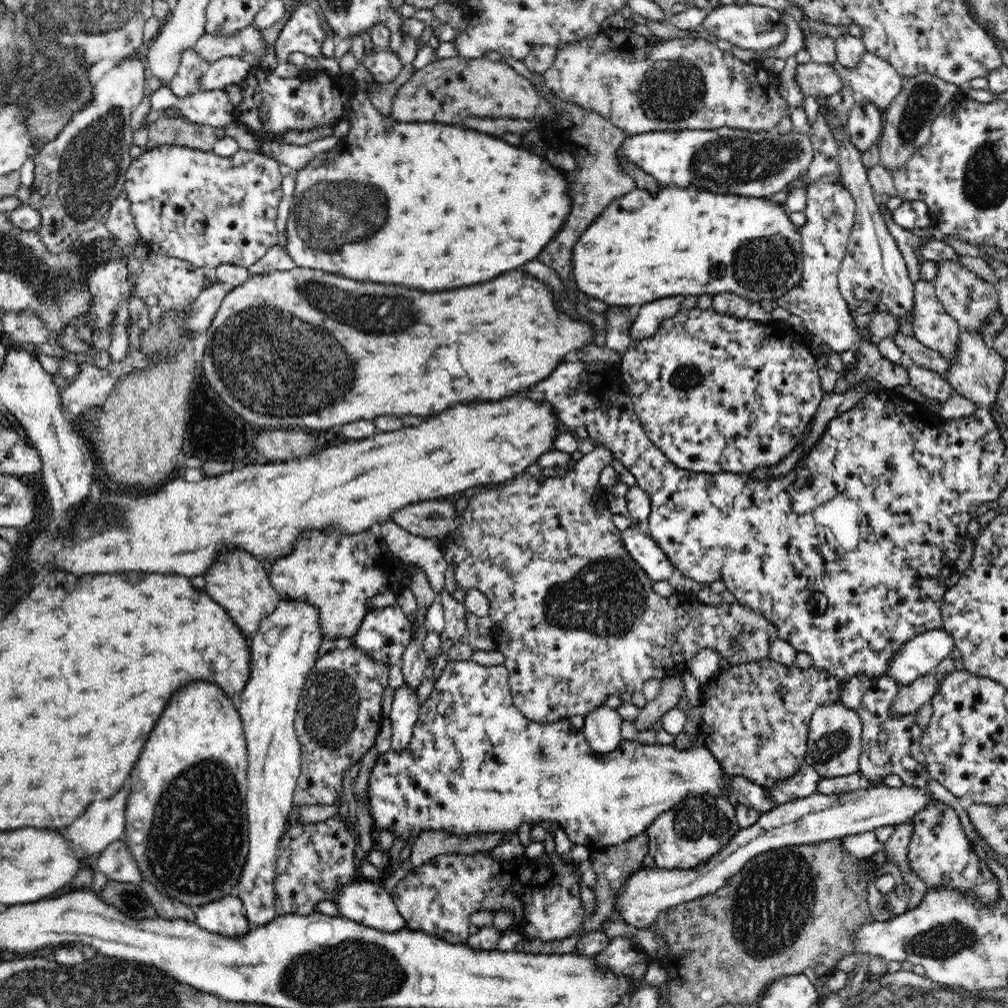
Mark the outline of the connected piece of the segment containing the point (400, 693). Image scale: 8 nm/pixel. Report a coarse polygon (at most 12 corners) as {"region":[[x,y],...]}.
{"region":[[395,690],[389,714],[392,751],[410,745],[419,708],[416,690]]}

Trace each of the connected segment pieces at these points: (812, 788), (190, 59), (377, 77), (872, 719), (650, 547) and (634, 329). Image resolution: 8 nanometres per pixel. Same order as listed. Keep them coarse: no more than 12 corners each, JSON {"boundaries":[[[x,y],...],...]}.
{"boundaries":[[[812,766],[799,772],[766,795],[777,806],[816,793],[821,775]],[[194,48],[181,56],[171,81],[174,95],[202,91],[200,77],[207,65]],[[376,47],[361,63],[374,85],[392,82],[404,66],[396,53]],[[872,679],[861,706],[859,772],[928,790],[913,714],[893,716],[902,688]],[[640,526],[622,531],[626,551],[654,582],[676,567]],[[684,297],[644,304],[630,339],[653,338],[664,320],[682,311]]]}

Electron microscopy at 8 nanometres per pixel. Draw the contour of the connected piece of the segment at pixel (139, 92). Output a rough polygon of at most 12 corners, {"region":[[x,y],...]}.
{"region":[[128,57],[34,160],[50,253],[124,191],[146,61]]}

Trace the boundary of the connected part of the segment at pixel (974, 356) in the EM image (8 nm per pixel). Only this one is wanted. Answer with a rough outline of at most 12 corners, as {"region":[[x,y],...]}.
{"region":[[962,330],[947,381],[994,409],[1006,359]]}

